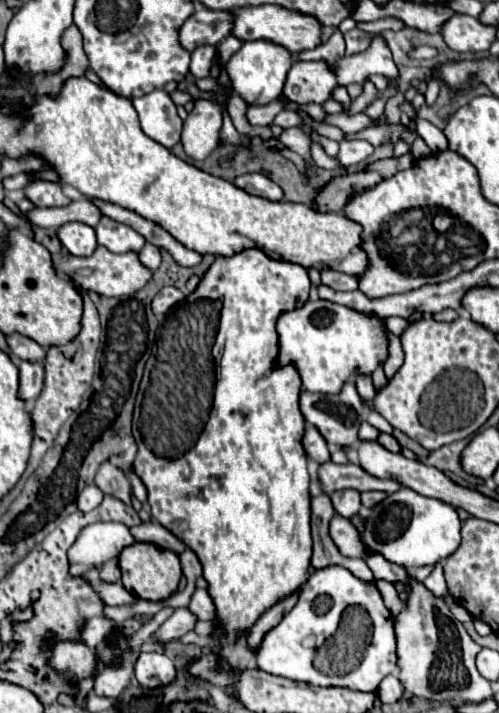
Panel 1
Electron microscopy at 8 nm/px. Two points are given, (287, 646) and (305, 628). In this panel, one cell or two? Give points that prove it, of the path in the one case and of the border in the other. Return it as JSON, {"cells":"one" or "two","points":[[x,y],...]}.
{"cells":"one","points":[[295,637]]}

